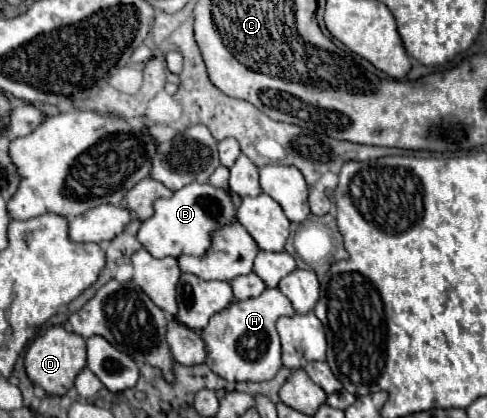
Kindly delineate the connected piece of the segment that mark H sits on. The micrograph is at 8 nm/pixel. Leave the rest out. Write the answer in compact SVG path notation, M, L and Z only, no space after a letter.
M267 288L261 296L243 302L233 302L225 310L211 316L209 324L201 330L207 346L207 366L229 382L265 382L271 380L281 362L281 342L275 322L281 316L293 316L295 310L285 294Z

